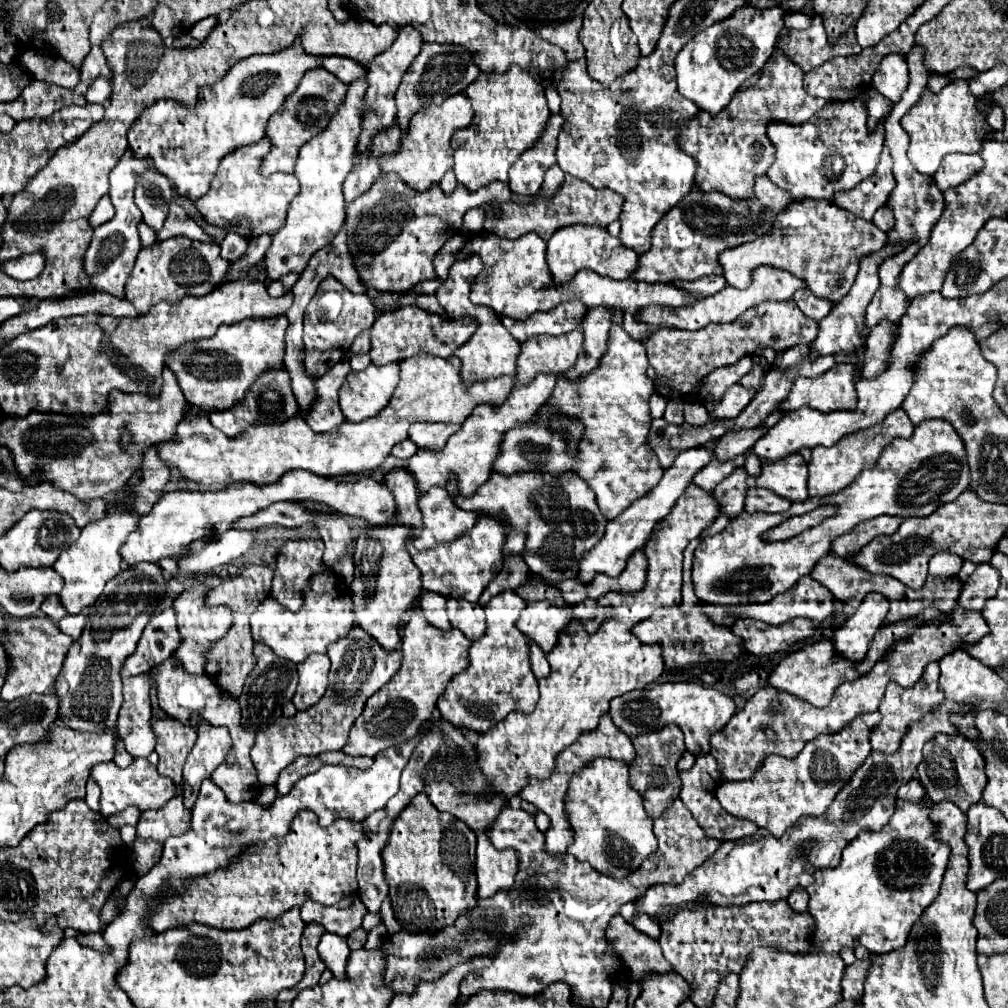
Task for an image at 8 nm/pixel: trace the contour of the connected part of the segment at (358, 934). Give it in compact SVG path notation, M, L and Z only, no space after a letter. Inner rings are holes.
M357 928L357 930L355 930L355 932L351 932L351 934L349 934L349 938L347 938L347 942L349 942L349 948L351 948L351 950L363 948L365 940L367 940L367 932L365 932L363 928Z

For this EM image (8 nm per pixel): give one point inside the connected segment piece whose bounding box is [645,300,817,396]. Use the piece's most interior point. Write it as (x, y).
(681, 359)

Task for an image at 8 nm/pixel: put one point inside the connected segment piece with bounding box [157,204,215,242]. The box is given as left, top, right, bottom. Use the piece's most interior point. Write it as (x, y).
(176, 224)

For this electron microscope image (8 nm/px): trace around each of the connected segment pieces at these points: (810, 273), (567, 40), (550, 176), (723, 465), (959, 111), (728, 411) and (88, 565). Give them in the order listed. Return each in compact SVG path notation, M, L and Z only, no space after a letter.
M803 200L799 204L789 204L779 212L769 234L749 244L725 250L719 256L719 262L727 284L733 288L747 288L753 280L755 268L773 266L799 276L815 296L837 304L855 282L859 262L881 250L885 244L887 234L873 222L865 222L829 200Z
M577 16L577 18L571 18L567 22L561 22L555 26L545 26L539 30L539 36L549 40L551 44L561 46L567 52L569 60L579 60L585 56L585 48L577 38L577 32L581 28L581 20L583 18Z
M553 164L553 166L547 170L547 174L545 174L545 182L543 182L543 188L541 188L539 194L551 198L551 196L557 192L557 188L561 186L563 178L565 178L565 172L561 172L559 164Z
M745 454L727 462L719 462L717 458L713 458L705 468L701 468L701 472L697 472L697 476L693 476L693 484L703 488L705 492L711 492L721 480L725 480L729 474L735 472L733 468L741 468L743 464L745 464Z
M963 79L951 81L941 92L937 92L935 102L931 102L931 90L925 88L921 100L901 118L901 126L909 134L907 156L917 172L931 176L939 168L945 154L973 154L981 150L981 140L991 126L981 114L977 114L975 100L977 98L971 94L968 82Z
M733 384L733 388L727 388L727 392L719 404L713 404L713 402L707 404L709 414L713 414L719 420L733 418L741 412L741 408L745 408L745 404L749 404L749 400L753 400L753 394L755 392L751 388L745 388L741 384Z
M111 510L101 520L87 524L81 530L81 536L77 538L77 542L73 542L65 552L61 552L53 568L65 580L65 586L59 592L59 598L69 614L79 614L85 606L95 604L95 600L103 592L103 586L121 572L123 560L121 560L119 548L123 546L127 534L133 532L133 528L137 528L139 518L141 516L133 510Z

